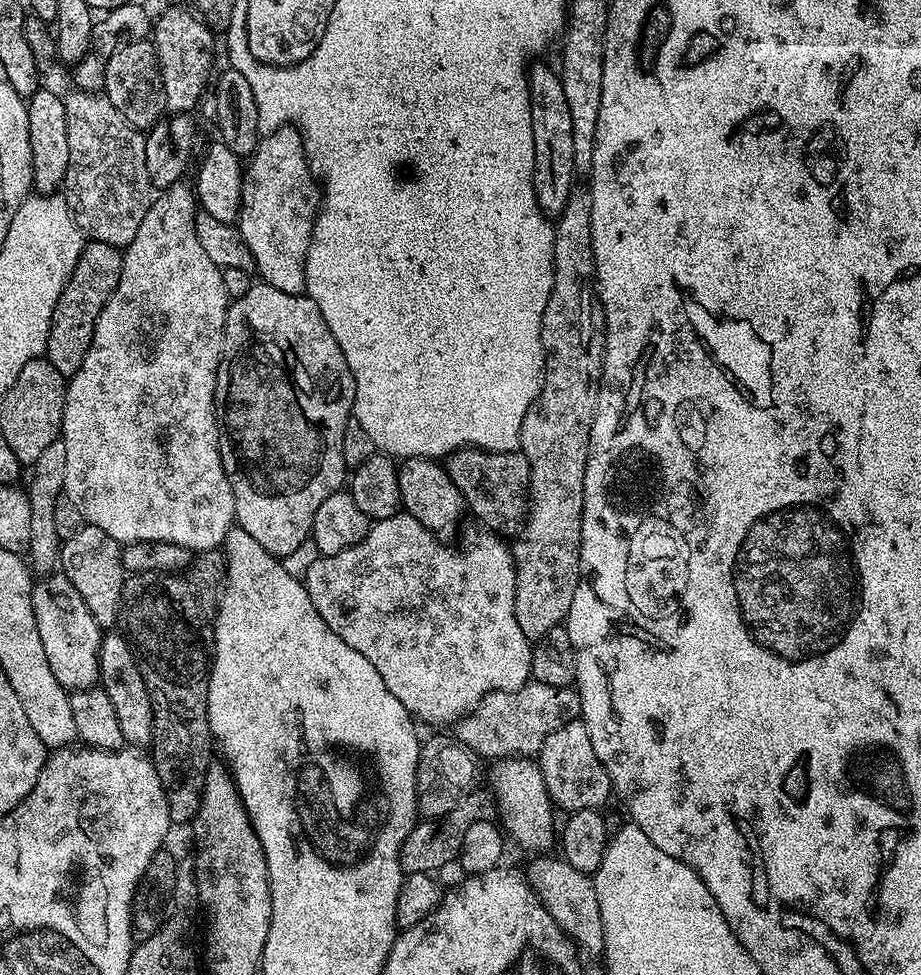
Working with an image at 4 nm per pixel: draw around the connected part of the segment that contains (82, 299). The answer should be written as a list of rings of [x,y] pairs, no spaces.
[[[96,240],[85,243],[78,258],[78,266],[74,266],[58,298],[58,306],[54,306],[48,331],[46,358],[54,366],[54,370],[58,370],[58,374],[71,378],[82,366],[82,358],[86,358],[86,350],[90,350],[90,342],[94,338],[94,326],[98,322],[98,314],[102,314],[102,306],[106,306],[110,294],[118,286],[123,261],[121,249],[114,245]]]

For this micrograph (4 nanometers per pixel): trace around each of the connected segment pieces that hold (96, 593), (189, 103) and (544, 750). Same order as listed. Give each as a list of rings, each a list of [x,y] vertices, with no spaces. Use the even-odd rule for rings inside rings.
[[[85,522],[68,540],[60,546],[59,567],[62,574],[78,590],[82,602],[86,602],[86,610],[94,614],[94,622],[98,622],[101,630],[112,630],[120,619],[120,599],[122,586],[126,579],[124,563],[120,557],[122,545],[106,530],[98,530],[98,526]]]
[[[177,6],[155,17],[150,42],[156,48],[156,57],[160,63],[165,109],[172,114],[191,113],[191,108],[203,98],[207,86],[209,89],[214,74],[212,59],[216,56],[216,44],[218,48],[217,37],[193,12]]]
[[[579,719],[555,730],[542,742],[538,763],[546,782],[548,797],[557,809],[565,808],[565,813],[571,814],[587,808],[603,809],[608,796],[613,795],[610,774],[606,774],[606,766],[598,762],[598,754],[594,754],[590,734],[586,734],[586,726]]]

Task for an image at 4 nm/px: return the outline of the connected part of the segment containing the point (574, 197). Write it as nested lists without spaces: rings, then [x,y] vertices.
[[[573,187],[570,198],[560,212],[554,227],[554,286],[550,302],[542,314],[544,347],[544,385],[532,409],[526,414],[520,431],[519,451],[530,462],[529,509],[522,534],[511,541],[512,561],[516,567],[516,601],[514,614],[522,634],[537,641],[546,630],[561,627],[567,621],[570,602],[580,581],[580,539],[584,479],[590,450],[590,430],[598,406],[600,379],[604,373],[604,308],[596,291],[596,263],[592,249],[592,198],[587,187]]]

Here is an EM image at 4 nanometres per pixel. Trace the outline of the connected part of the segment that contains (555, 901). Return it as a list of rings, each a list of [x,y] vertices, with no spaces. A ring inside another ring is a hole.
[[[535,857],[530,868],[526,870],[528,883],[546,906],[547,912],[571,939],[581,949],[593,956],[603,953],[605,931],[602,928],[602,914],[598,905],[598,894],[595,879],[587,872],[582,872],[570,866],[561,857]]]

